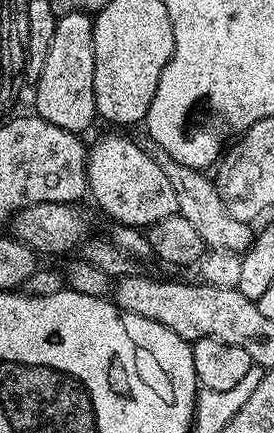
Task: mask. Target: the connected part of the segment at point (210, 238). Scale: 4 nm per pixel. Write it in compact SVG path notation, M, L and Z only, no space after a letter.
M154 146L152 153L156 164L160 164L164 176L168 176L168 184L172 184L172 192L176 192L178 201L178 213L184 216L184 220L192 223L192 228L196 228L196 233L200 240L210 250L227 250L233 254L242 254L253 242L256 233L255 227L249 222L236 220L236 216L230 214L230 207L223 200L222 195L213 177L209 178L209 173L188 168L180 164L180 160L172 160L164 148Z

